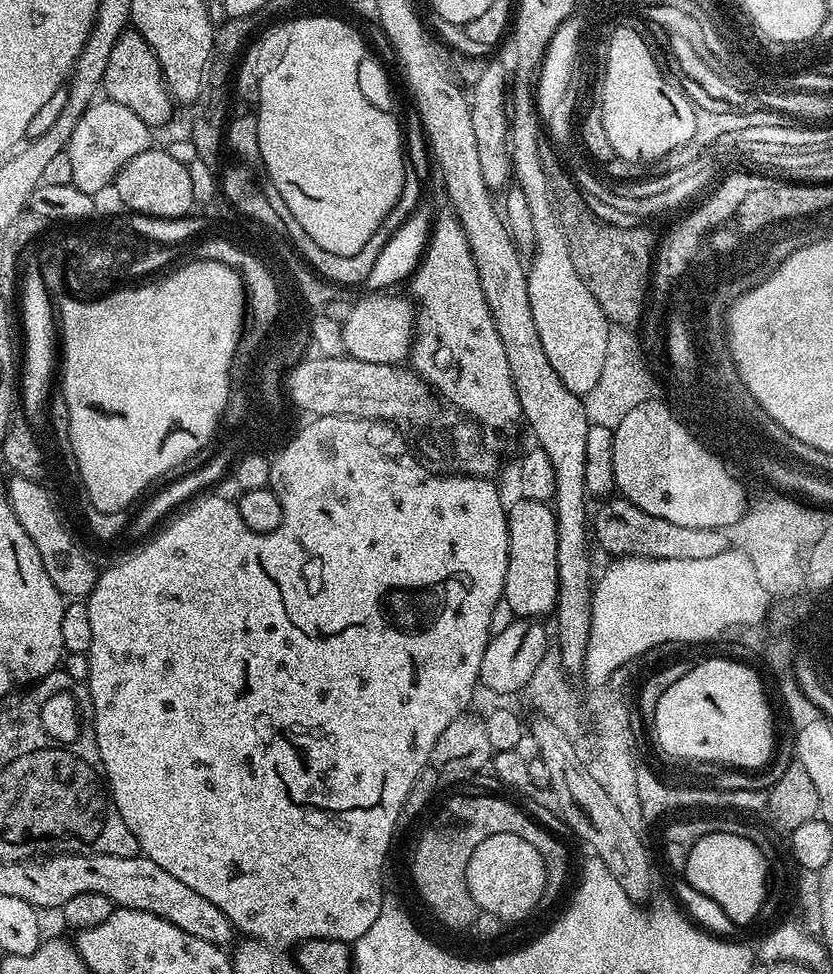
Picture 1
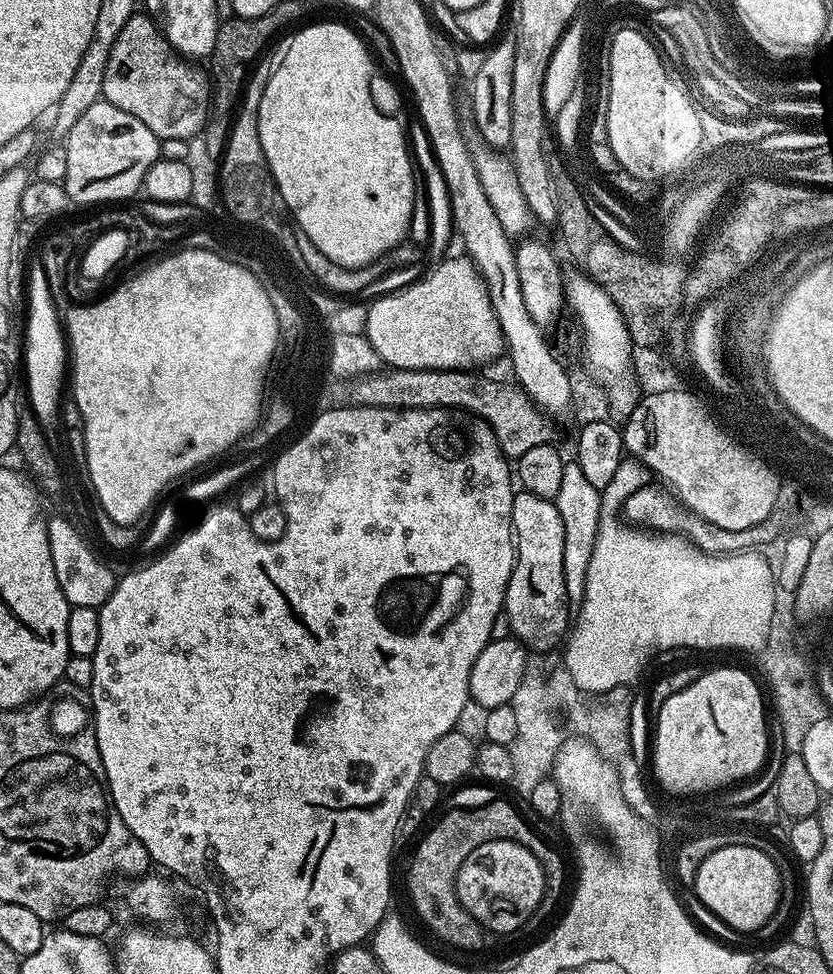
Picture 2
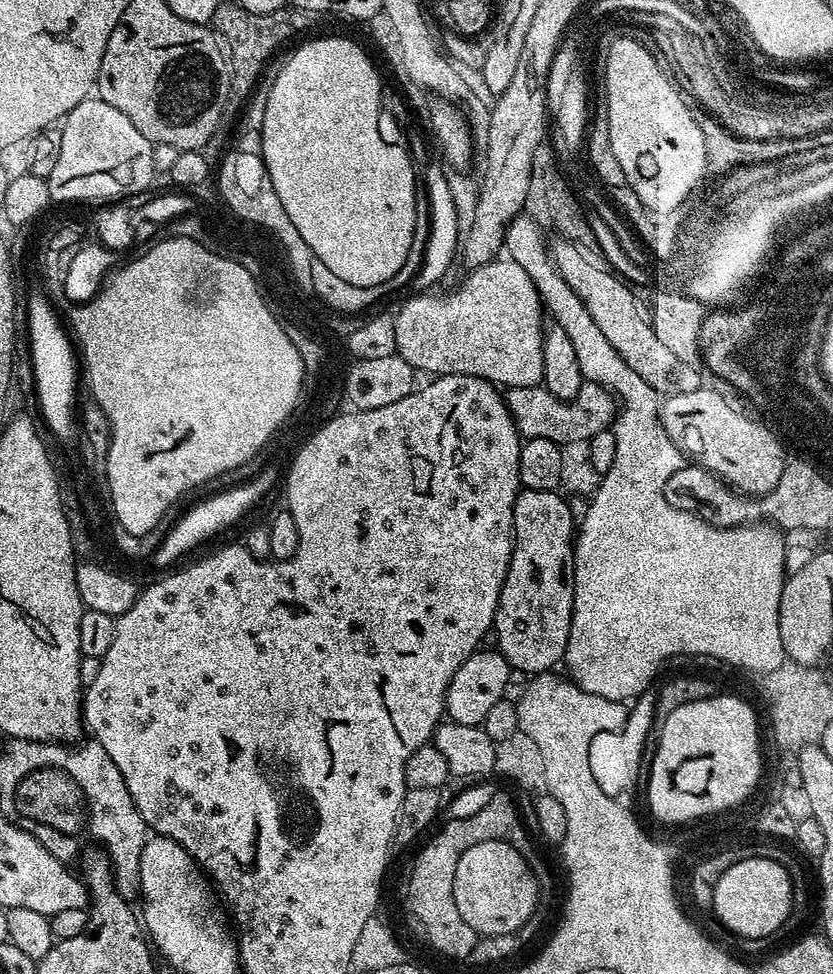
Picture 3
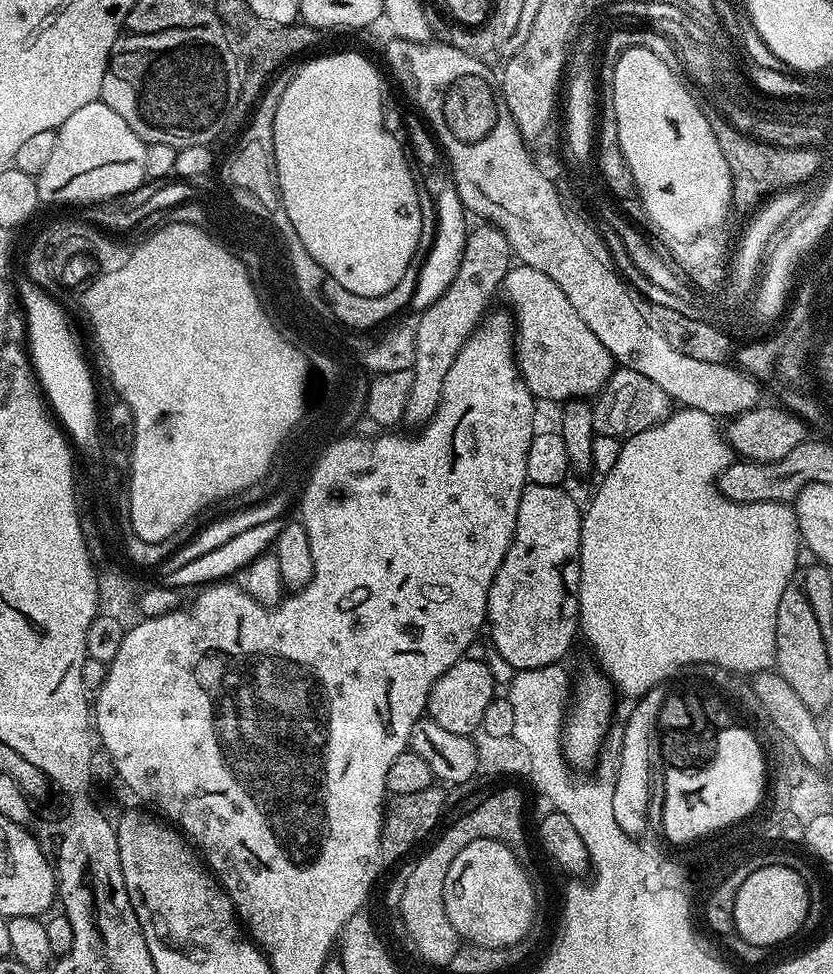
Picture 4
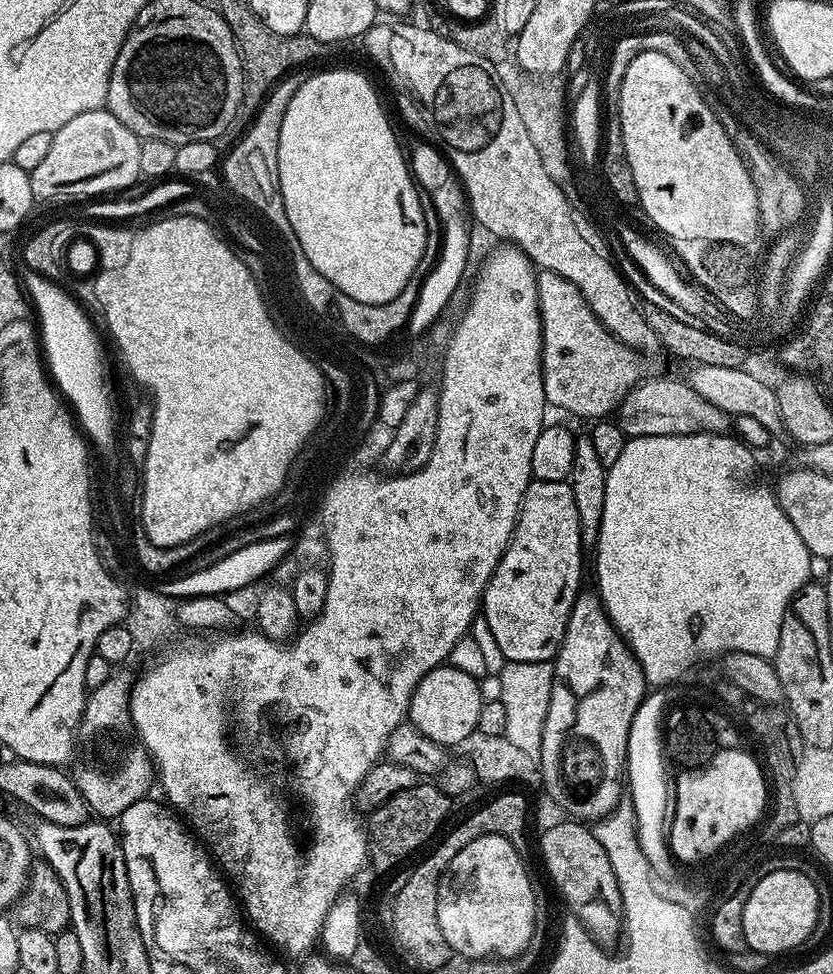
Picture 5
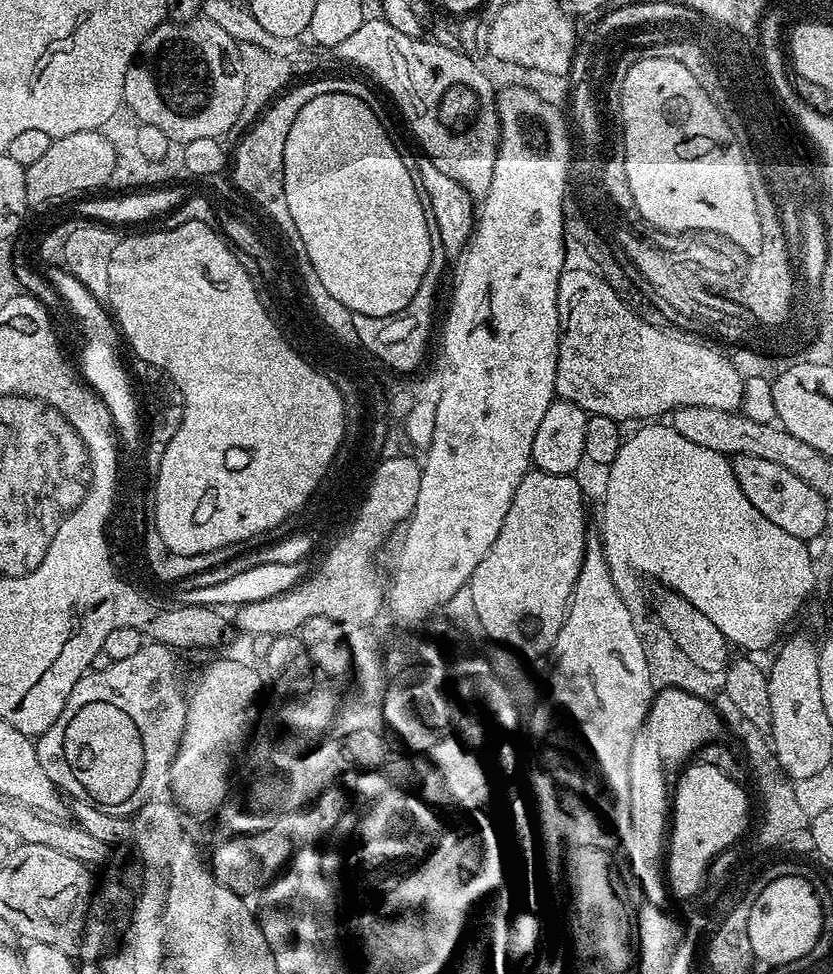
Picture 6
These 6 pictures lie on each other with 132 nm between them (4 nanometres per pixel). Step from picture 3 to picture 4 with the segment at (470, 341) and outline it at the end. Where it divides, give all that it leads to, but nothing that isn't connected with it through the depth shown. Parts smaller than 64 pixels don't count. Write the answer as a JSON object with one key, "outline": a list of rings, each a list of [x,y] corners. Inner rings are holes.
{"outline":[[[517,263],[504,276],[503,294],[514,317],[516,365],[537,401],[595,397],[612,377],[614,361],[594,330],[578,318],[578,310],[562,294],[562,286],[554,278],[546,278],[542,270]]]}

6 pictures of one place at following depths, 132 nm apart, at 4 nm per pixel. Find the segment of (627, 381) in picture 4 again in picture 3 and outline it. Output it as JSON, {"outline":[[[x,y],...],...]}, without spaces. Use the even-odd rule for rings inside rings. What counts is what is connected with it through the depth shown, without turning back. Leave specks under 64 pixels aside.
{"outline":[[[600,382],[583,383],[580,392],[570,401],[556,400],[544,386],[509,388],[506,399],[516,428],[524,440],[550,438],[550,442],[559,445],[587,441],[594,438],[594,434],[609,431],[615,425],[618,411],[616,397]]]}

